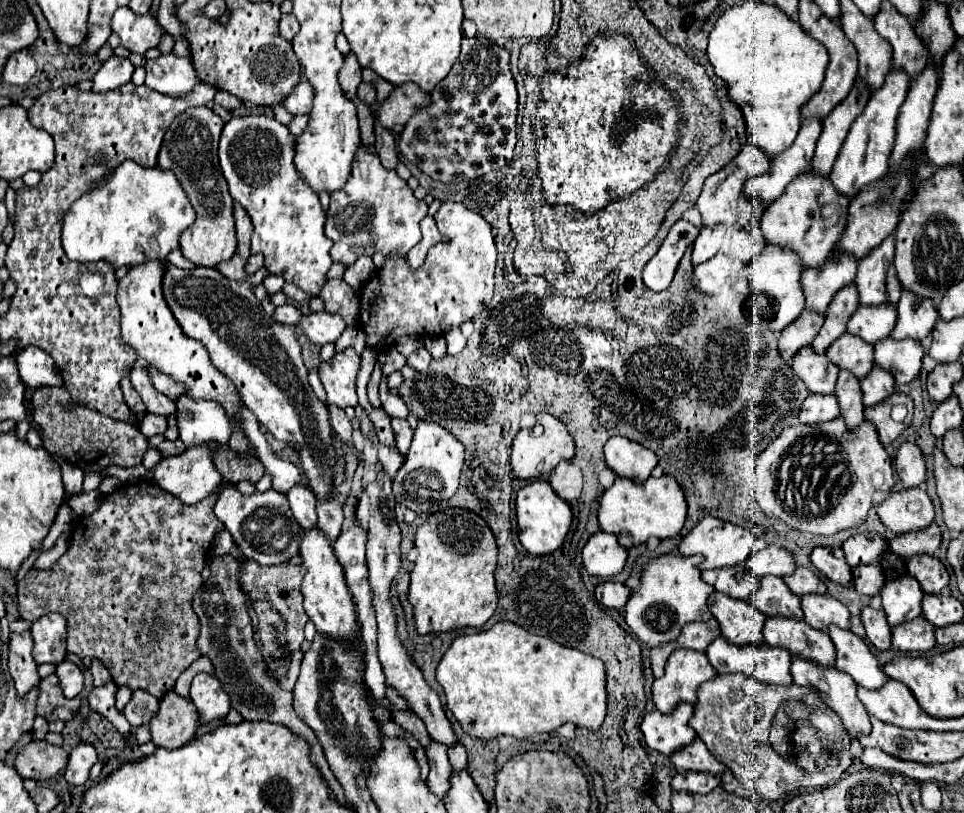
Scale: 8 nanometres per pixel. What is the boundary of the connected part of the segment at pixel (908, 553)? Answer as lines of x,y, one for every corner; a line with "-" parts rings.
937,524
889,540
889,548
903,558
911,558
917,554
935,554
939,544
941,544
941,530

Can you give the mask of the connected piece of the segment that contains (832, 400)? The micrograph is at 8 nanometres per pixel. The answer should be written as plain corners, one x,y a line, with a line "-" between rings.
809,394
801,406
801,424
819,424
839,416
839,404
835,394

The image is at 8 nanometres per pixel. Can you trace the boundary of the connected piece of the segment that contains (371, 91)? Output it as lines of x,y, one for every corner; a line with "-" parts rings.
363,82
357,92
359,92
361,102
365,102
367,106
371,106
371,104
375,102
375,86
373,86
373,84
365,84
365,82

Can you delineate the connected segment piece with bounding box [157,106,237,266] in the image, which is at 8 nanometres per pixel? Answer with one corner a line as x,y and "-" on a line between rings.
189,108
179,114
169,130
165,132
163,146
159,152
157,166
161,170
171,170
181,188
185,190
191,206
195,208
195,222
181,234
181,252
195,266
217,266
221,260
229,260
237,250
235,220
233,220
233,198
229,196
227,182
219,168
217,144
223,128
223,120
209,108

